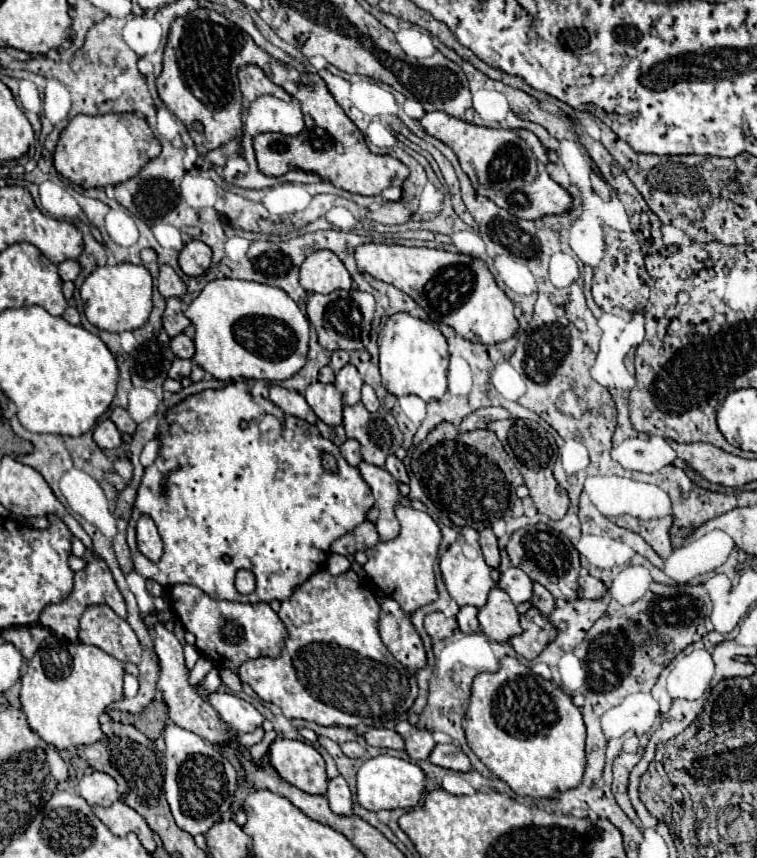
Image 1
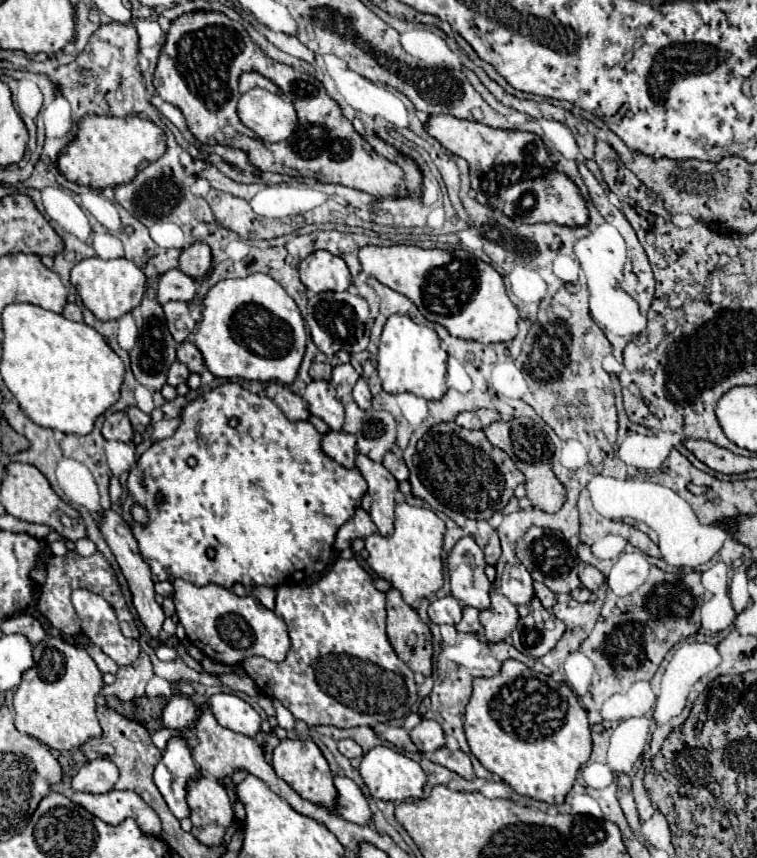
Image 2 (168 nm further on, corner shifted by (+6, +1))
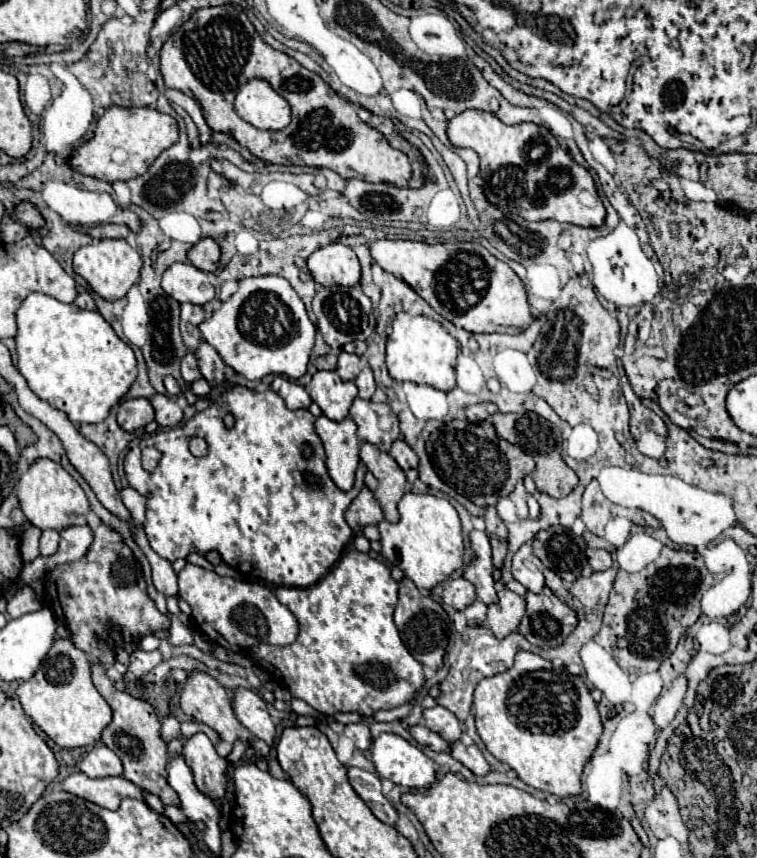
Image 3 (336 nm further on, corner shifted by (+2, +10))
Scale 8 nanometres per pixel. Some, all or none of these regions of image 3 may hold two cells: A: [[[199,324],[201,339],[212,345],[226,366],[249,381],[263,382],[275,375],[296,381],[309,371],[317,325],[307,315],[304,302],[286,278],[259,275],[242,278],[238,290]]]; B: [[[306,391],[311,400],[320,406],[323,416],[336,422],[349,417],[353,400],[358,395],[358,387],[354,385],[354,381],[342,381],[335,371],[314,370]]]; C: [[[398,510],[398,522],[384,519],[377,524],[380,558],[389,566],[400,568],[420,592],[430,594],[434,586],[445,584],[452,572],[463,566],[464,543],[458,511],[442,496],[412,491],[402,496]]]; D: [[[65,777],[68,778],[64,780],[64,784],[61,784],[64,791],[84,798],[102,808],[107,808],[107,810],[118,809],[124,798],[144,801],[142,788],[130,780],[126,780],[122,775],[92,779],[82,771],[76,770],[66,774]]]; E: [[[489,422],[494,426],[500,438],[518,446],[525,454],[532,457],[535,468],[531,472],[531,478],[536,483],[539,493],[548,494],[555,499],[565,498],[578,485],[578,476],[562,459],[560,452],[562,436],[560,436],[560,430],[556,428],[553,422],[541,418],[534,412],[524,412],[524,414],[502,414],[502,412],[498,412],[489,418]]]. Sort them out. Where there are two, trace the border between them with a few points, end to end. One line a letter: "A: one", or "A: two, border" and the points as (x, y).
A: one
B: one
C: one
D: one
E: one

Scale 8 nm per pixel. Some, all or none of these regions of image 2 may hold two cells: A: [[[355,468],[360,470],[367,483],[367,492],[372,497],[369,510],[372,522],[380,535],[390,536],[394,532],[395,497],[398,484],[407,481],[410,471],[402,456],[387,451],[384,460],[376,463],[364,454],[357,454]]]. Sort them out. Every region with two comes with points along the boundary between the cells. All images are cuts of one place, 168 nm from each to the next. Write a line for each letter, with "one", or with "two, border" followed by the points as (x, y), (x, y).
A: two, border (381, 461), (381, 464), (398, 482)

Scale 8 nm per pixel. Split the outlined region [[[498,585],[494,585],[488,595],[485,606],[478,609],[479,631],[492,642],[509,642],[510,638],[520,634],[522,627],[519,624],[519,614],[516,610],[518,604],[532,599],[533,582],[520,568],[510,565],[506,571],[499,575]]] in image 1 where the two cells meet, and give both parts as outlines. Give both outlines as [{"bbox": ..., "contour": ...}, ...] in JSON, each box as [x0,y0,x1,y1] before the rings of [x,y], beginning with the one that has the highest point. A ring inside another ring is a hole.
[{"bbox":[498,565,533,604],"contour":[[[510,565],[499,576],[498,586],[510,596],[513,604],[522,604],[532,599],[533,582],[520,568]]]},{"bbox":[478,585,522,643],"contour":[[[494,585],[485,606],[478,609],[479,631],[494,643],[509,642],[510,638],[522,632],[516,607],[510,596]]]}]

